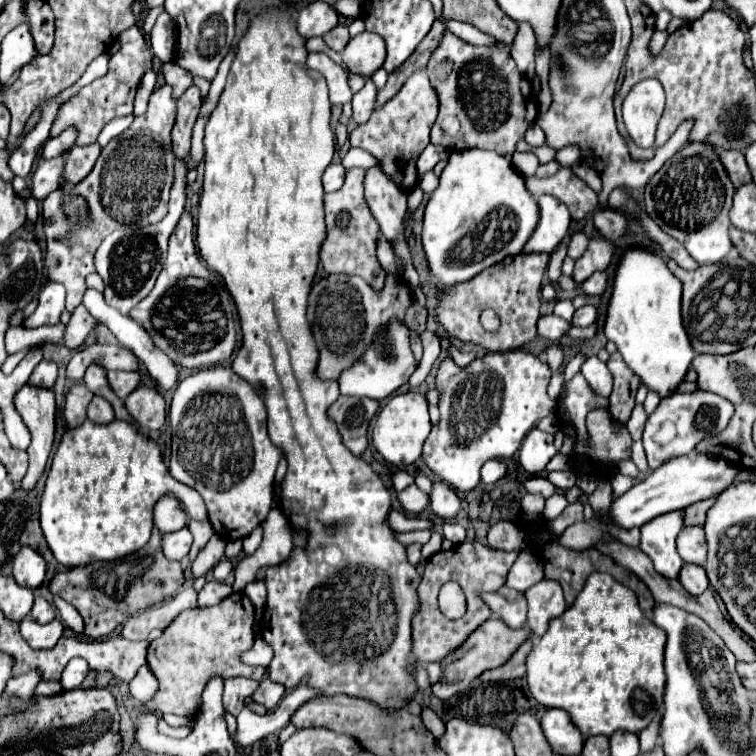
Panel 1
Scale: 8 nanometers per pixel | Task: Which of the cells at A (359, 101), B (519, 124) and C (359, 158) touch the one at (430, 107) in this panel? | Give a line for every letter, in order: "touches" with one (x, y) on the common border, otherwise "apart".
A: touches (368, 117)
B: touches (438, 108)
C: touches (368, 152)

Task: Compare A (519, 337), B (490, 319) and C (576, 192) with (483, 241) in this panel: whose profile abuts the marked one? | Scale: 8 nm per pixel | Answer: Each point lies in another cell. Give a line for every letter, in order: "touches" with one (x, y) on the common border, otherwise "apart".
A: touches (477, 274)
B: apart
C: touches (526, 188)

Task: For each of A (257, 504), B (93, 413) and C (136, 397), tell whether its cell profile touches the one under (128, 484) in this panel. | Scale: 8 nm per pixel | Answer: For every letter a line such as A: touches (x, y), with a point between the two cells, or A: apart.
A: touches (188, 486)
B: touches (99, 423)
C: touches (141, 429)

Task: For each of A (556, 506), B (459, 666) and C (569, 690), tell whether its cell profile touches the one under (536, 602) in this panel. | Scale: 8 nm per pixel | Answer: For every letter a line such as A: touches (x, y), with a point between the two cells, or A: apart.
A: apart
B: touches (530, 630)
C: touches (550, 620)

